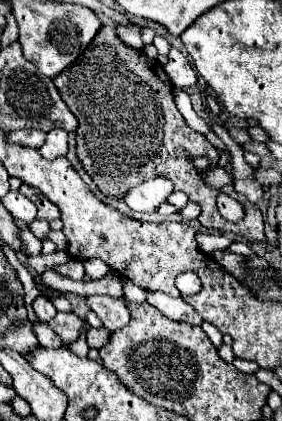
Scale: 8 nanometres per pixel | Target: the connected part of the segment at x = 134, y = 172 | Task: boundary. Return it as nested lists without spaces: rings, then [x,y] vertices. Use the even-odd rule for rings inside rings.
[[[101,26],[85,52],[53,82],[79,122],[75,130],[77,158],[103,196],[123,198],[129,188],[141,182],[167,178],[175,190],[185,192],[191,202],[201,206],[197,218],[201,226],[241,236],[247,242],[265,242],[261,210],[243,194],[237,194],[233,184],[213,190],[193,166],[193,158],[197,156],[207,156],[215,166],[217,148],[203,134],[187,128],[173,100],[173,84],[157,60],[125,46],[111,26]],[[83,84],[85,88],[81,88]],[[219,194],[227,194],[245,206],[245,218],[241,222],[233,224],[219,216],[215,206]]]

